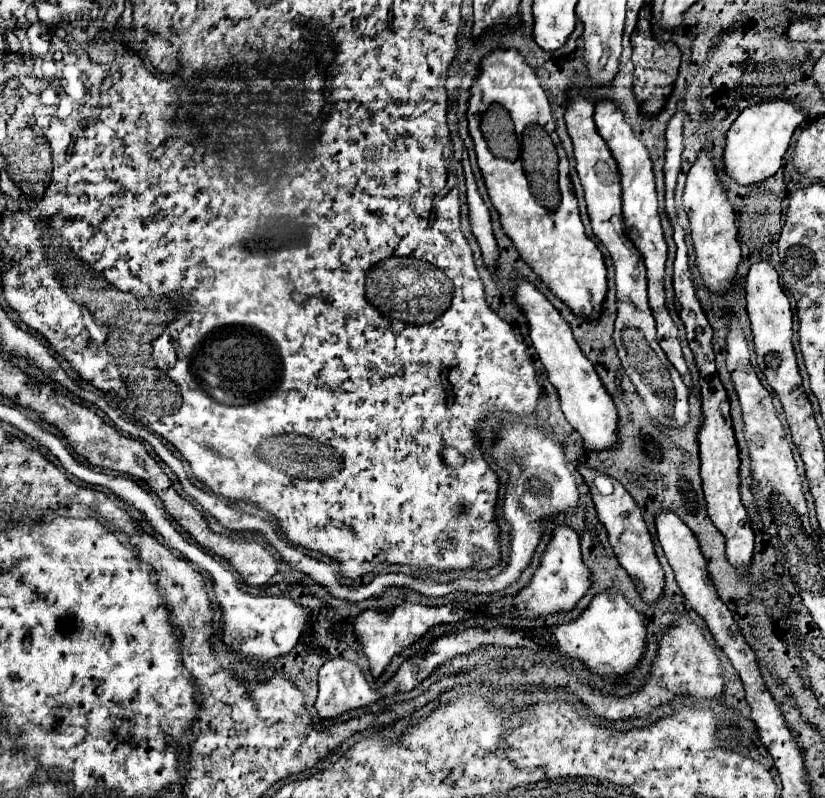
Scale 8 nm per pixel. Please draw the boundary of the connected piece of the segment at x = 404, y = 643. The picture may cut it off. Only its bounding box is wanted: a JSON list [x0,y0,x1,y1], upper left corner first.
[355,602,469,680]

